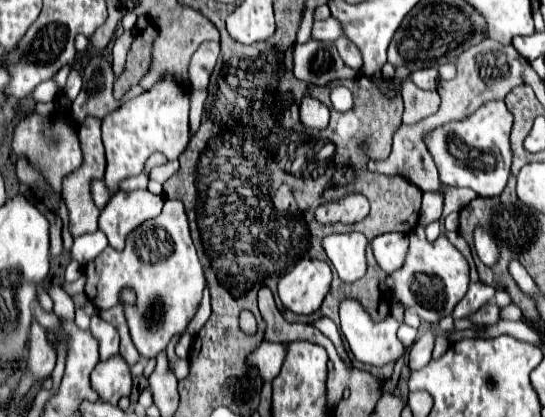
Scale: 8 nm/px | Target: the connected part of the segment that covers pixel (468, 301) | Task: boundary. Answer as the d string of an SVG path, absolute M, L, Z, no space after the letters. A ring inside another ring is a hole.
M477 281L477 283L471 283L467 295L457 303L455 311L453 311L453 319L463 319L463 317L469 317L473 315L475 311L479 311L485 303L489 303L495 295L495 289Z

